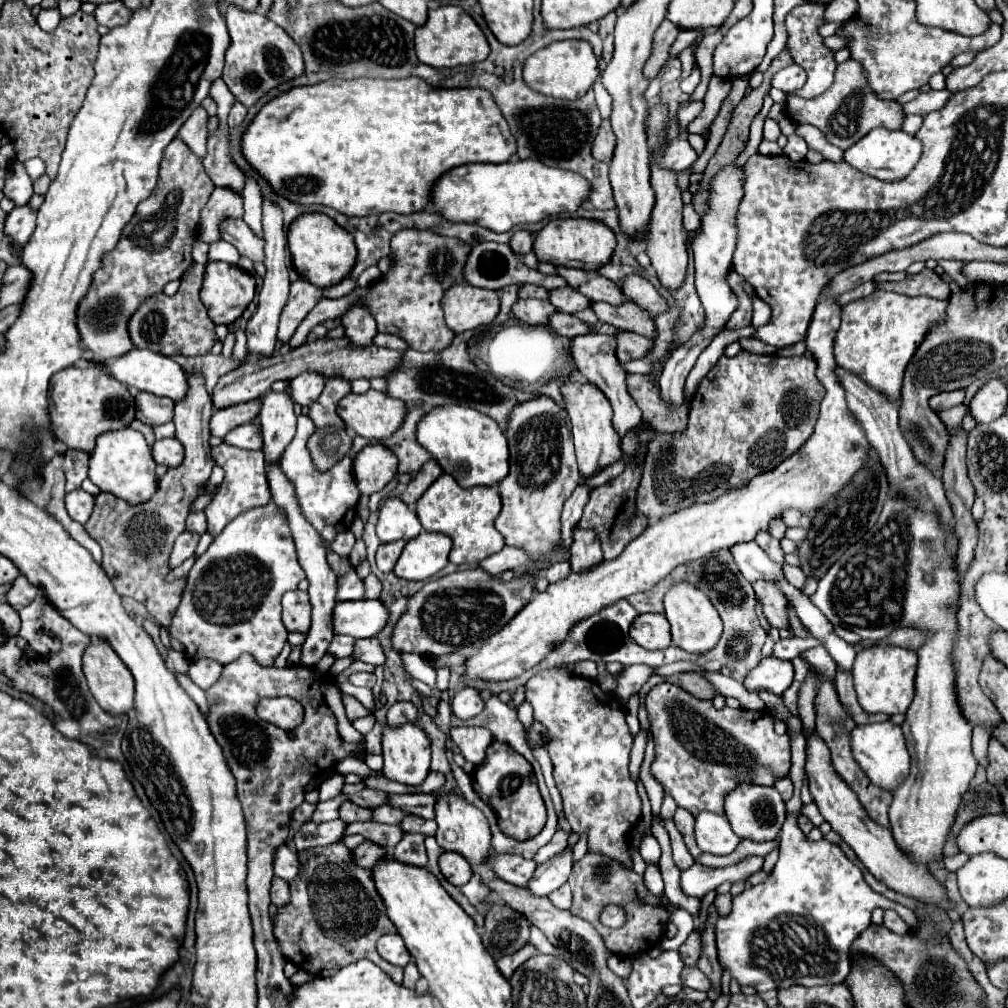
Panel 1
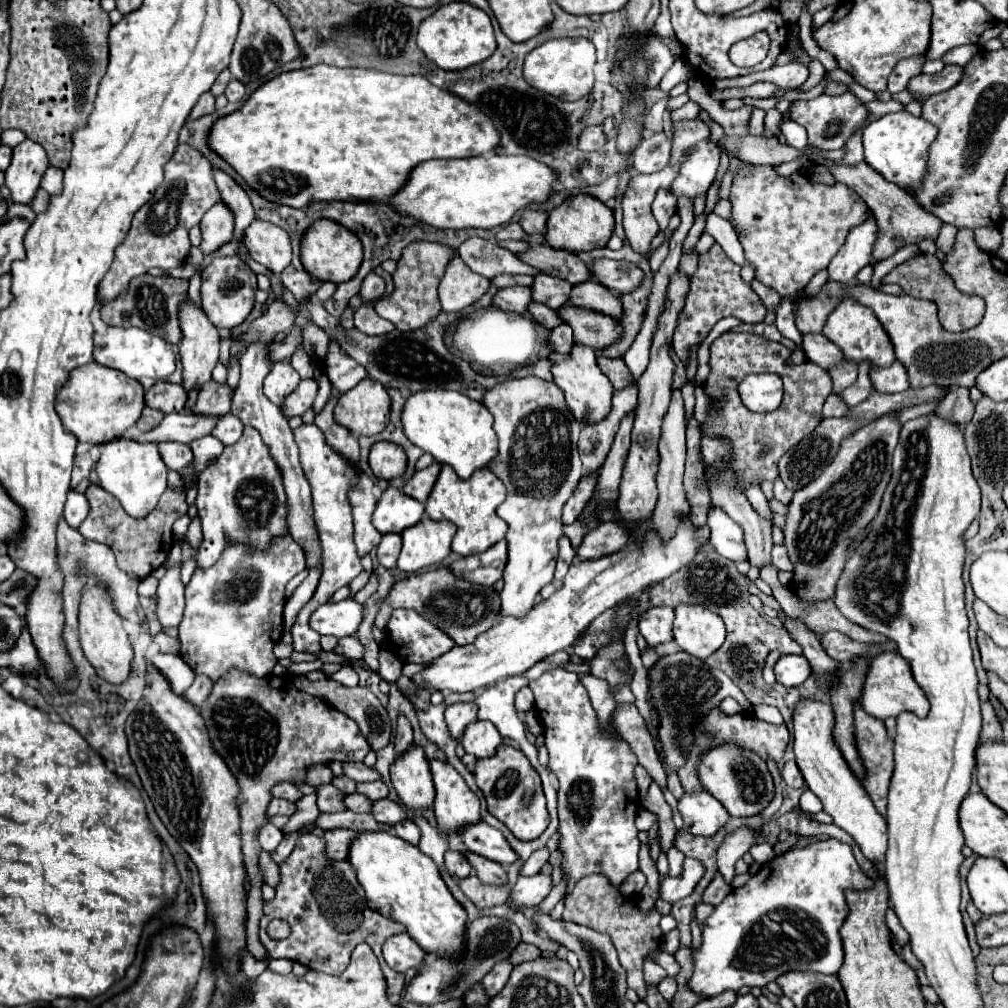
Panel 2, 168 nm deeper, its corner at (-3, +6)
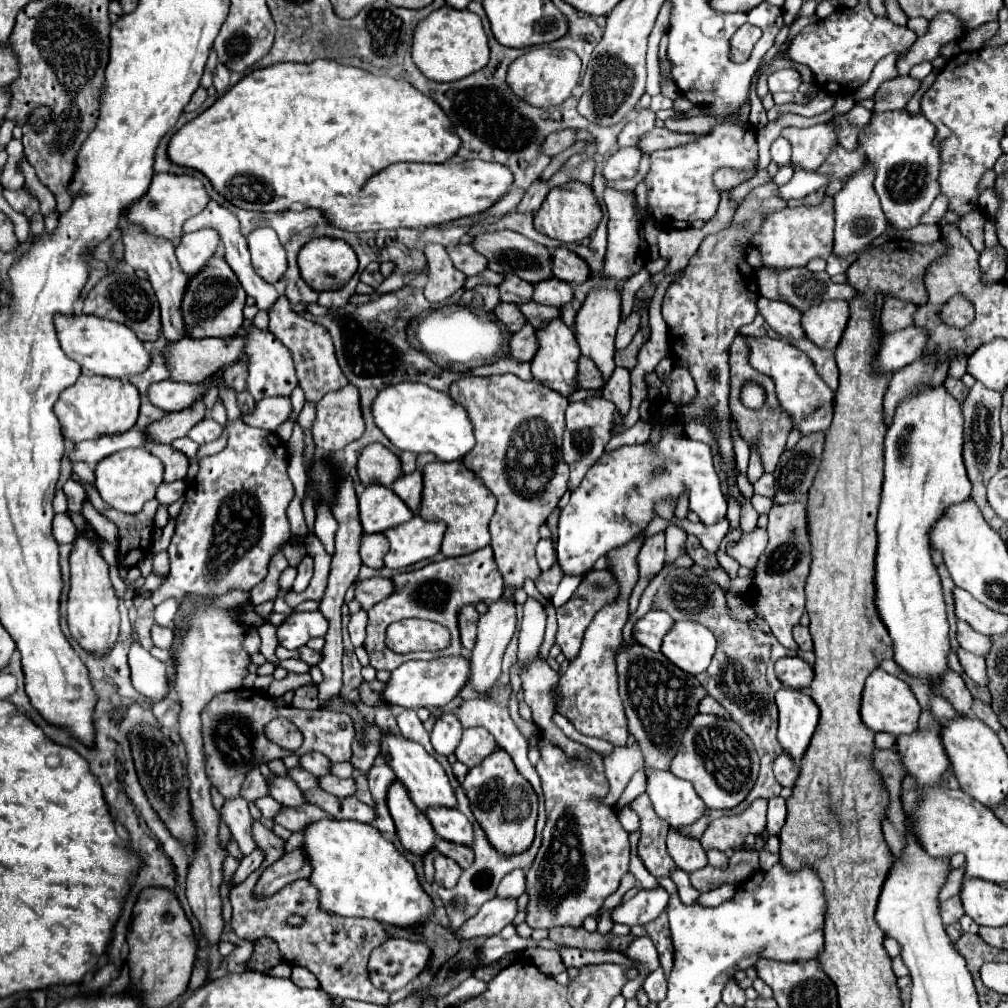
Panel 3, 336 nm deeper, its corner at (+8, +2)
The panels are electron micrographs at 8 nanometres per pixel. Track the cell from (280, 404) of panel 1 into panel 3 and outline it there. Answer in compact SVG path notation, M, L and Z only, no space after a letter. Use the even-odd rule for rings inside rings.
M246 326L246 340L248 344L244 348L244 354L248 356L248 372L250 372L246 390L256 400L262 400L266 396L280 396L280 392L292 392L298 380L296 380L290 350L272 332L262 332L256 326Z

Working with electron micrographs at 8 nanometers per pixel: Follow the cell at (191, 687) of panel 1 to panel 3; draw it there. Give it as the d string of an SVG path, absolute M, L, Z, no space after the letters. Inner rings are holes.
M134 606L130 608L129 618L133 627L133 644L128 654L128 664L130 664L130 676L132 676L132 686L152 698L152 700L162 700L170 694L170 670L168 664L160 662L154 658L148 650L140 646L138 634L135 629L137 612Z

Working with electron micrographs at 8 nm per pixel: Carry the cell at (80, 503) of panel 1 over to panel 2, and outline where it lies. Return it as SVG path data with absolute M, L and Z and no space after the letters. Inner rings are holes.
M73 490L67 496L63 518L71 528L79 528L79 524L85 520L85 514L89 512L89 502L85 502L83 494L73 494Z

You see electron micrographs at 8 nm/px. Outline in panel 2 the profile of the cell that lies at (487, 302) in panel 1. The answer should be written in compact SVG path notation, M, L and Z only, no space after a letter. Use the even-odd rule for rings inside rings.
M457 254L447 264L447 270L439 284L441 308L447 312L461 312L465 306L479 300L491 282L481 274L475 274Z

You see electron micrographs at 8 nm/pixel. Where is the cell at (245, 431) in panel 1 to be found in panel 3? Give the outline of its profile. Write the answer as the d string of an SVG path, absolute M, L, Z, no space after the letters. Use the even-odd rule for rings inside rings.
M204 418L202 422L198 422L198 424L188 432L188 438L192 438L194 442L198 442L200 446L218 440L220 436L222 436L222 426L220 426L216 420L212 420L212 418Z

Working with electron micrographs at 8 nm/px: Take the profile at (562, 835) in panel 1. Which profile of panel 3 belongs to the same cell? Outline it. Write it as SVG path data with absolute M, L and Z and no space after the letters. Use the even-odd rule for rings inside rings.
M512 870L510 874L506 874L506 878L502 878L500 886L498 886L498 896L502 898L518 898L526 888L526 874L524 870Z

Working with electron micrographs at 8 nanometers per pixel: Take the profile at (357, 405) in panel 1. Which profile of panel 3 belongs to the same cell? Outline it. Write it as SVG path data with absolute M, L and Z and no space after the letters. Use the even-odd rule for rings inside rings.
M348 384L338 392L330 392L316 404L312 434L318 448L340 452L346 444L358 440L364 428L356 386Z

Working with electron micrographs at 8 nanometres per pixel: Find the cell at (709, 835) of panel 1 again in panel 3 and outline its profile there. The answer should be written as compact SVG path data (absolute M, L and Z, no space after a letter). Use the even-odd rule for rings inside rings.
M648 770L648 790L656 814L674 830L690 826L704 816L706 804L696 794L694 786L676 778L672 772Z

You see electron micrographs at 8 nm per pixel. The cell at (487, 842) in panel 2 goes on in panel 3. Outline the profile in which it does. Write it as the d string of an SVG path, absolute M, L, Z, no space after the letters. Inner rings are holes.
M430 808L430 810L426 810L426 816L432 822L436 836L440 836L442 840L462 844L462 846L474 844L474 826L460 810Z

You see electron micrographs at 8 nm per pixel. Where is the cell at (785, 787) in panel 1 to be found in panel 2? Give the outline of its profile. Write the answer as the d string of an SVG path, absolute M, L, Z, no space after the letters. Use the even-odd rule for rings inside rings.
M795 760L787 762L785 768L783 768L783 780L787 786L791 788L805 788L805 780L803 780L803 774L801 770L795 766Z

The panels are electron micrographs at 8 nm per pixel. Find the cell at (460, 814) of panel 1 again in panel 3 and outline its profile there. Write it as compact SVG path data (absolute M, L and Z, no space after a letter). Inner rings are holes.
M382 736L382 752L386 752L388 764L392 766L394 774L398 776L398 780L406 786L412 802L416 804L418 810L426 812L430 806L450 806L456 808L458 800L456 794L448 782L448 776L444 772L444 768L440 766L440 762L430 756L418 742L406 740L406 738L398 738L398 736Z

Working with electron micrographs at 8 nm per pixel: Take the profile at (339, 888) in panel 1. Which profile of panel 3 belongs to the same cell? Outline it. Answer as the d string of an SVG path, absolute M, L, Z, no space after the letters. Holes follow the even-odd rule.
M254 822L252 834L256 840L256 846L266 852L266 862L256 872L252 872L242 886L234 886L230 890L230 902L234 908L232 914L232 930L238 938L246 942L254 942L258 938L258 932L264 936L270 936L276 940L278 950L282 954L282 960L292 966L308 968L320 982L320 988L326 990L334 998L350 998L350 1000L362 1000L372 1004L388 1004L390 994L386 990L378 990L368 974L366 964L368 956L374 946L380 946L390 938L390 932L378 922L378 920L366 920L366 918L346 918L346 916L334 916L326 914L318 906L318 890L314 890L314 884L306 880L296 880L278 894L272 894L270 898L254 898L252 886L258 882L260 874L266 870L266 866L274 864L286 850L286 842L276 836L272 830L264 828L260 822ZM298 914L304 918L300 926L290 926L288 916Z

